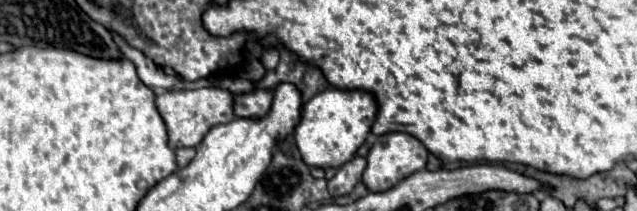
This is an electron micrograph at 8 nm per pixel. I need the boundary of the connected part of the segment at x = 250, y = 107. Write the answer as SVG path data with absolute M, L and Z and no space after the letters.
M255 89L251 93L236 94L233 99L233 111L237 117L263 117L271 107L271 99L271 89Z

